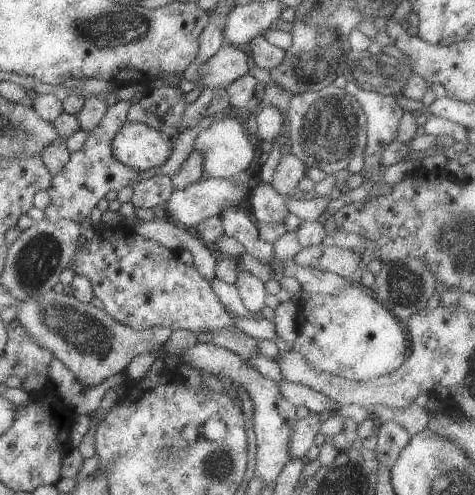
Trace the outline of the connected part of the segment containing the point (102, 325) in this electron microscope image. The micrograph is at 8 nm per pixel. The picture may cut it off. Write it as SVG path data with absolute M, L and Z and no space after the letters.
M53 290L37 298L19 301L17 322L41 348L51 350L73 372L84 390L99 386L106 379L121 373L136 356L160 350L173 334L173 329L167 327L133 330L131 326L116 322L105 310L99 310L91 303L82 304L72 295L66 296Z

